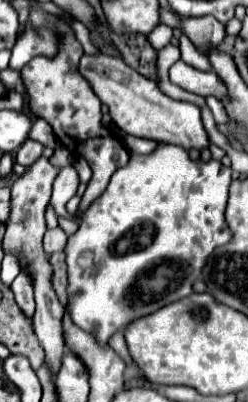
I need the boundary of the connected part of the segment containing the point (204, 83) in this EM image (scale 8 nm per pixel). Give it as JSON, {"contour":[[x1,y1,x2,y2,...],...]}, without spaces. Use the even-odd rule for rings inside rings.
{"contour":[[177,61,169,69,169,79,179,85,185,91,197,93,201,97,215,97,215,99,225,99,227,97,227,87,221,79,217,79,215,71,199,71,183,61]]}

